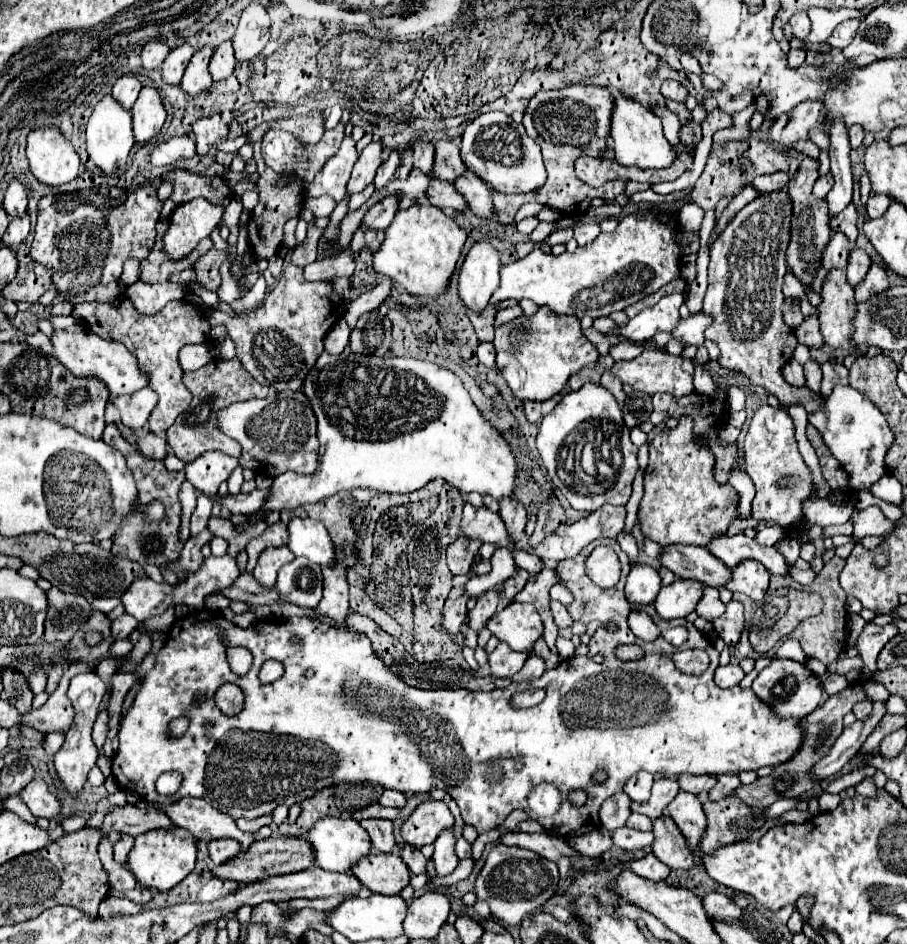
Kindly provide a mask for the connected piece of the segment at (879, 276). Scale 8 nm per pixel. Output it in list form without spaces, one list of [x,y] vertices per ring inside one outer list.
[[[869,270],[867,276],[853,288],[855,290],[855,300],[857,302],[863,302],[863,300],[867,300],[867,296],[885,290],[887,286],[889,286],[887,272],[871,272]]]

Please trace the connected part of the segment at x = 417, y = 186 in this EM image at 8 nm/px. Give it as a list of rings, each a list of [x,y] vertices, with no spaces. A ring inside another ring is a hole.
[[[413,168],[405,180],[391,180],[387,186],[383,186],[381,190],[377,190],[377,192],[369,198],[369,204],[375,204],[375,202],[379,202],[379,200],[383,200],[385,196],[395,194],[395,192],[399,192],[401,198],[407,196],[407,198],[411,198],[413,202],[417,202],[417,198],[425,198],[425,188],[427,188],[427,184],[429,184],[429,176],[423,174],[423,172],[419,172],[417,168]]]

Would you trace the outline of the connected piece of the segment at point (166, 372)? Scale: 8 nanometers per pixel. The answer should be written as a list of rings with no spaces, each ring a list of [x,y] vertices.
[[[119,296],[119,300],[111,300],[111,304],[75,304],[71,316],[85,322],[97,336],[123,342],[127,350],[137,356],[141,370],[153,376],[153,382],[149,382],[149,386],[157,392],[159,402],[147,422],[147,428],[151,432],[165,432],[175,422],[175,418],[189,408],[191,392],[183,386],[183,370],[177,362],[177,352],[185,344],[201,344],[209,338],[211,326],[207,322],[205,312],[197,310],[185,300],[179,300],[169,302],[163,310],[153,316],[145,316],[137,312],[129,298]]]

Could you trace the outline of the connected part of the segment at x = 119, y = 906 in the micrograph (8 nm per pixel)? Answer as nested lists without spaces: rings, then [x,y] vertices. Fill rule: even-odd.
[[[107,896],[101,904],[99,904],[99,912],[101,916],[109,916],[111,912],[113,914],[121,914],[121,912],[127,912],[127,914],[135,914],[141,910],[141,904],[135,904],[127,898],[115,898],[115,896]]]

